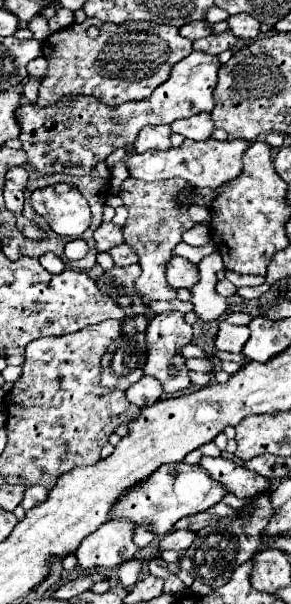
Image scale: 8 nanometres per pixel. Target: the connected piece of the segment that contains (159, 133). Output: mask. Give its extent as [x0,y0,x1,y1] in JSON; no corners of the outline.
[135,126,171,152]

